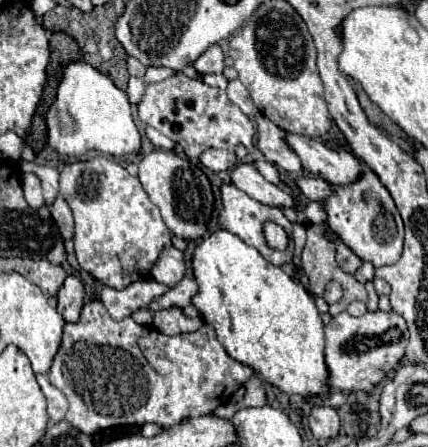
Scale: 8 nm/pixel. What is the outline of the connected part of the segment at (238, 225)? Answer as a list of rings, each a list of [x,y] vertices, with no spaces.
[[[223,185],[221,187],[221,211],[219,211],[219,227],[221,229],[227,229],[231,233],[235,233],[237,237],[241,237],[247,245],[255,247],[269,263],[273,265],[283,265],[283,263],[291,263],[293,259],[293,245],[289,247],[289,251],[275,251],[271,249],[267,243],[265,243],[265,237],[263,237],[263,223],[271,219],[275,223],[279,223],[289,235],[291,235],[291,221],[283,215],[281,209],[275,209],[275,207],[267,207],[255,199],[251,199],[247,193],[239,191],[235,185]]]

